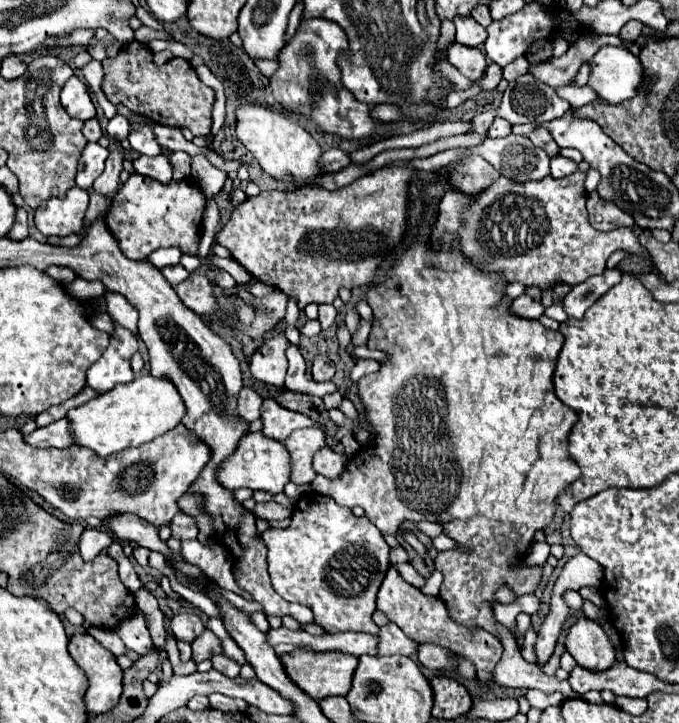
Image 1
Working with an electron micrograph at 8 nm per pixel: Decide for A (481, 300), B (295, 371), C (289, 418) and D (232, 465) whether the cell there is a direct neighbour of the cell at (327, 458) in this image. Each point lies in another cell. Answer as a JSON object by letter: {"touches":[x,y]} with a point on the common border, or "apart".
{"A":{"touches":[336,476]},"B":"apart","C":"apart","D":"apart"}

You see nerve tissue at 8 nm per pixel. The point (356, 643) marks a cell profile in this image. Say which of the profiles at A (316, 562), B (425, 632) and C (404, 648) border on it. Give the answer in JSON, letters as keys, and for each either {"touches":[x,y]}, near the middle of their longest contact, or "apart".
{"A":{"touches":[353,629]},"B":"apart","C":{"touches":[378,645]}}

